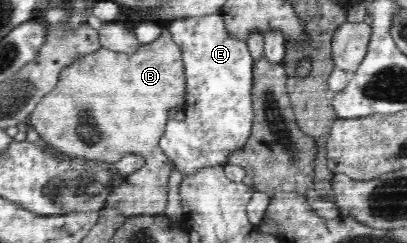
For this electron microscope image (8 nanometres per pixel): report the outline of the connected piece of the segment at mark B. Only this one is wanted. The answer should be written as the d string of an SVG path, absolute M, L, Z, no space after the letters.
M163 26L160 36L153 42L140 45L136 53L116 53L100 47L98 51L88 52L72 60L62 69L54 89L43 96L28 120L30 127L53 147L70 155L84 155L90 159L108 160L116 163L128 153L137 153L145 160L145 165L127 176L121 185L114 188L114 193L106 199L105 207L113 207L126 220L138 215L164 214L168 205L168 183L174 162L160 148L160 139L164 136L168 113L172 108L184 106L186 78L182 63L182 50L167 33Z

